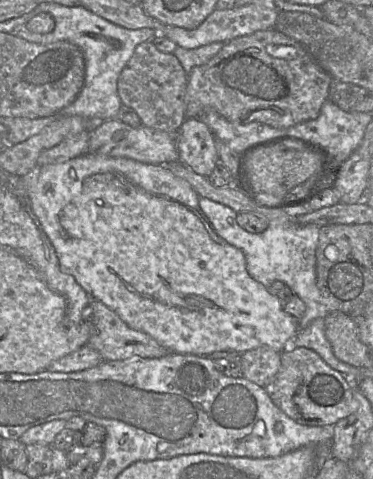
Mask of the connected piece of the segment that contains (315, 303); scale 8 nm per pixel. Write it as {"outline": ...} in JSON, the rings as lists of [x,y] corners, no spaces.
{"outline":[[[199,198],[199,207],[219,237],[242,250],[246,258],[249,275],[257,282],[270,287],[274,281],[286,283],[296,296],[306,305],[304,315],[299,319],[299,328],[304,329],[318,318],[325,318],[329,313],[322,303],[322,297],[316,285],[316,248],[320,227],[310,224],[271,225],[262,233],[250,233],[237,223],[237,212],[230,207],[208,198]]]}

